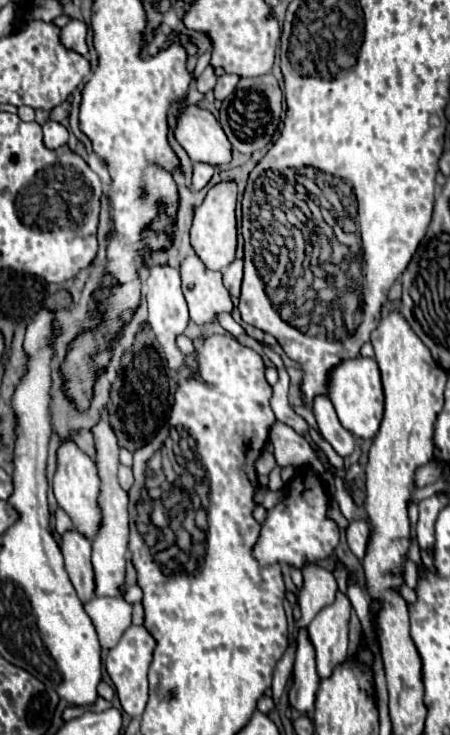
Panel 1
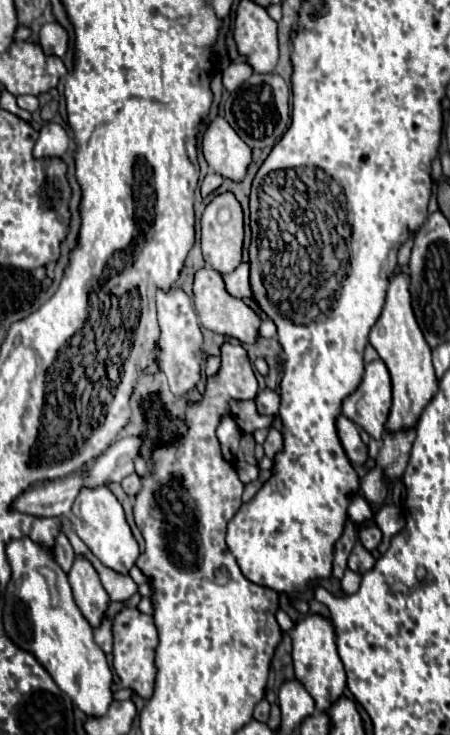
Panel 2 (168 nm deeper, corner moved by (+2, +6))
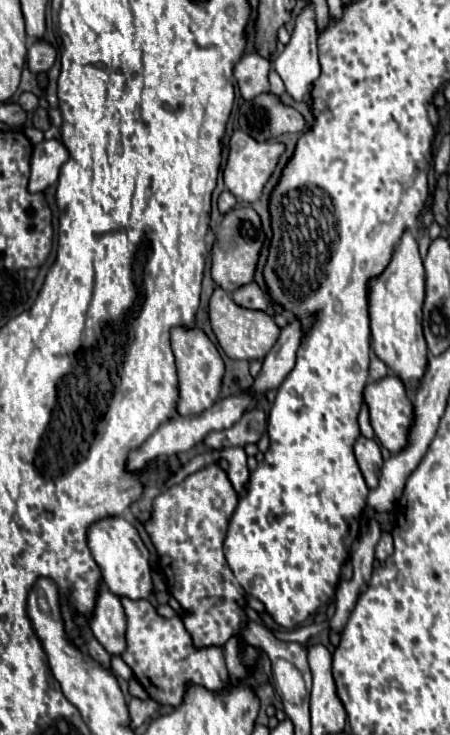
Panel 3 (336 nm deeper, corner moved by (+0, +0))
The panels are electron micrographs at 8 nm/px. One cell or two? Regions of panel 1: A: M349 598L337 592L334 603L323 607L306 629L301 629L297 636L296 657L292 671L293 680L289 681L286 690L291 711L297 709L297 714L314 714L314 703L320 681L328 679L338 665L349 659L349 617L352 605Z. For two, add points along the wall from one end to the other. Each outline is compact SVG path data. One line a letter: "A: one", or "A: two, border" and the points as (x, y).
A: two, border (306, 629), (307, 638), (314, 651), (315, 670), (322, 679)

